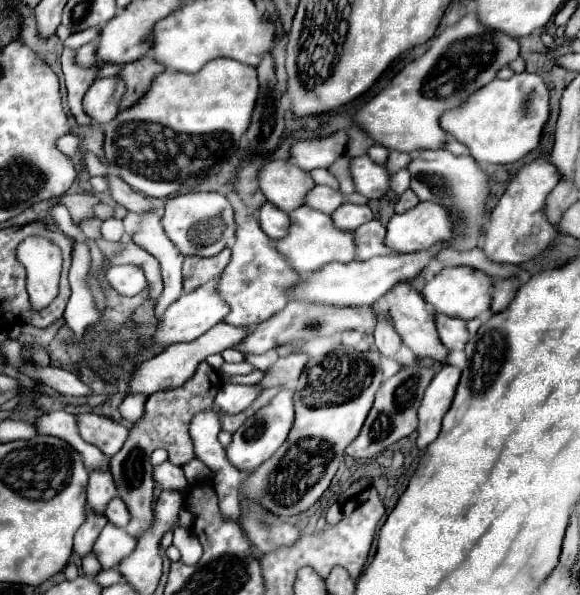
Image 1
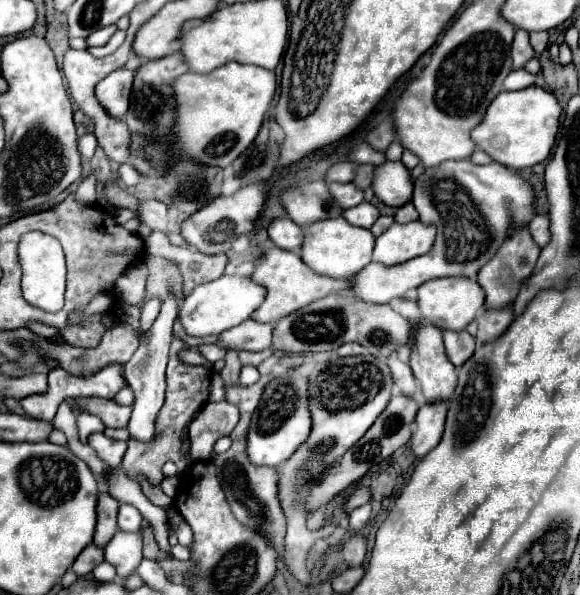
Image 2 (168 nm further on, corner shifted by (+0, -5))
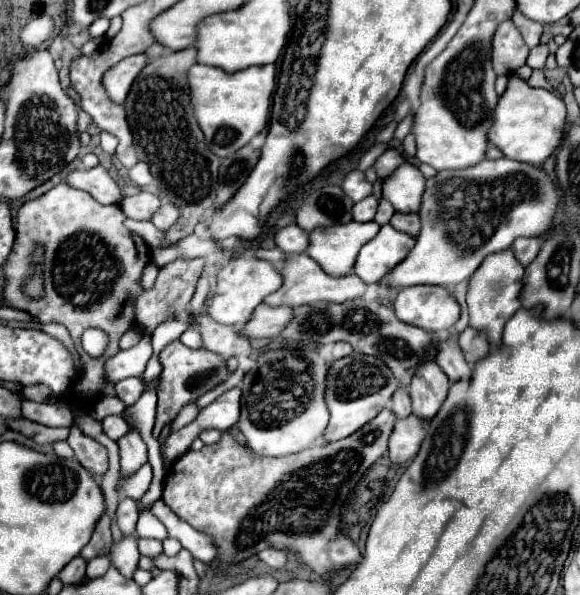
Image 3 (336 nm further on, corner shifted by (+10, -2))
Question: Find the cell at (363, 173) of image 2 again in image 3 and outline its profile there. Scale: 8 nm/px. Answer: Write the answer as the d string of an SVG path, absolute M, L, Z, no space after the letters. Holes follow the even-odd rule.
M387 149L377 161L375 161L375 169L377 169L377 175L381 179L385 179L387 175L391 175L399 165L405 163L405 157L397 151L397 149Z

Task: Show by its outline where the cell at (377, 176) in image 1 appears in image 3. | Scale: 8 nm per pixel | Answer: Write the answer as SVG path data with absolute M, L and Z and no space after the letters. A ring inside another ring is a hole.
M411 163L401 165L383 181L383 195L399 213L417 213L421 209L421 193L425 193L425 177Z

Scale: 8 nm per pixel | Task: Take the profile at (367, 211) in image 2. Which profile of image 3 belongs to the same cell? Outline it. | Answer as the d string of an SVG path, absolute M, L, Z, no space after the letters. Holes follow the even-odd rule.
M367 197L367 199L363 199L363 201L359 201L359 203L355 203L355 207L353 207L353 219L355 221L373 221L373 217L375 217L375 213L377 213L377 199L375 197Z

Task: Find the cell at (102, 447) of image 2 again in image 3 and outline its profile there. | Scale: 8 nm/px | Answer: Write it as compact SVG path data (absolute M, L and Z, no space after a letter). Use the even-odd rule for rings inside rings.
M71 425L71 435L69 435L67 443L75 451L75 459L85 469L89 469L97 479L105 475L105 471L107 471L109 465L107 465L107 451L105 451L103 445L99 445L91 437L83 435L77 425Z

